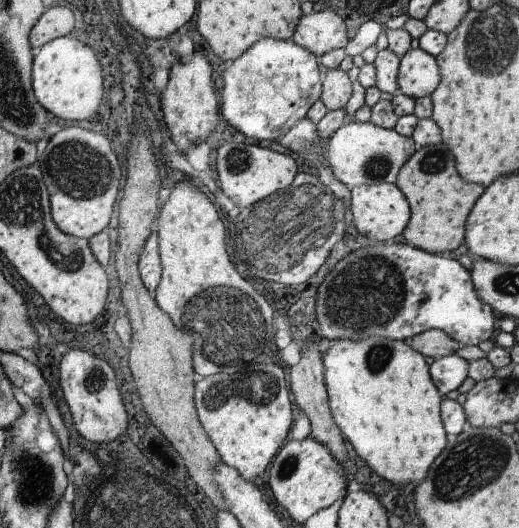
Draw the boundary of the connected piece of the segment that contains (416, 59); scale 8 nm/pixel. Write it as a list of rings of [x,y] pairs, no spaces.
[[[410,49],[400,58],[399,82],[403,95],[419,99],[430,96],[443,76],[436,56],[423,49]]]

